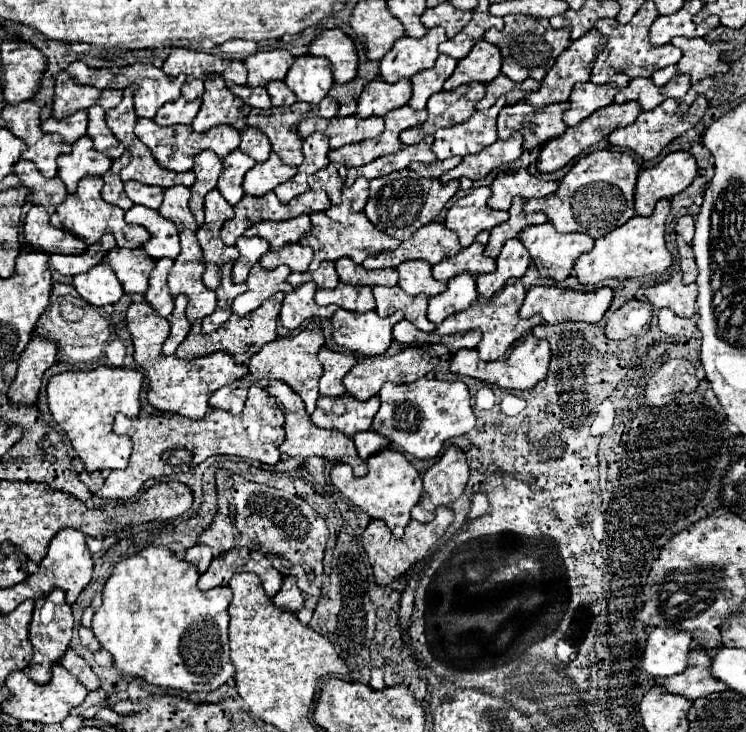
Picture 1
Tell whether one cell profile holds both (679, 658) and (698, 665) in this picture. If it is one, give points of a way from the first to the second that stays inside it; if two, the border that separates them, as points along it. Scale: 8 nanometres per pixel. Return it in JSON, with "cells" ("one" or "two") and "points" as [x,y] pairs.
{"cells":"two","points":[[659,683],[662,679],[673,677],[675,676],[675,674],[681,674],[681,672],[685,672],[689,665],[690,653],[692,650]]}

